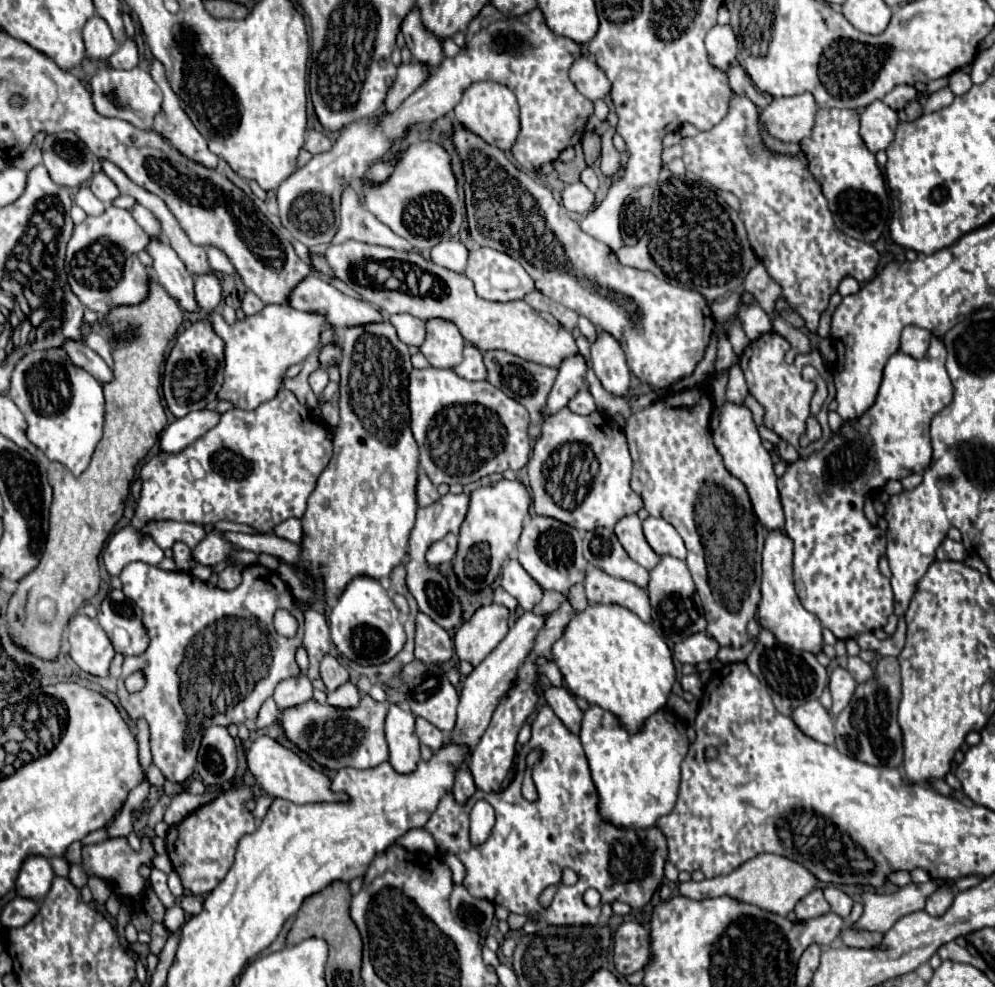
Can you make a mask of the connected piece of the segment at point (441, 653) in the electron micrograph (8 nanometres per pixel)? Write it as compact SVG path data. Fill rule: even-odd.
M423 612L417 614L415 658L425 664L443 664L453 656L453 642L449 634Z

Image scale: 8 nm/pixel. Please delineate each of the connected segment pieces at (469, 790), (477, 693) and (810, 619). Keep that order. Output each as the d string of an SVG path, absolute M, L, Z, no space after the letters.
M459 770L457 778L455 778L455 786L453 786L453 798L457 804L465 804L473 794L475 794L475 782L469 774L469 770Z
M525 612L523 616L519 616L515 626L503 638L503 642L467 676L467 680L463 684L463 692L461 692L459 710L457 710L457 726L451 732L453 742L467 744L469 752L475 748L475 744L479 742L479 738L483 736L483 732L489 726L493 710L497 708L497 704L505 696L505 692L511 688L511 684L517 676L517 670L525 662L527 654L533 650L537 634L545 626L545 620L547 620L547 614L535 614L535 612Z
M769 530L763 548L763 578L761 578L761 602L759 602L759 624L775 634L779 642L817 654L823 646L821 622L815 614L807 612L799 602L793 586L793 542L781 530Z

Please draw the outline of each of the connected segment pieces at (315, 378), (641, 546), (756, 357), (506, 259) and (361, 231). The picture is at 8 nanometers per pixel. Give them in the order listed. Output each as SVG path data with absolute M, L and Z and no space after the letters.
M315 370L315 372L309 376L309 384L311 384L315 396L321 396L323 388L327 386L327 382L329 382L329 378L327 378L327 372L325 372L325 370Z
M629 514L623 516L617 524L615 524L615 534L621 542L621 546L625 548L625 552L639 562L643 568L651 570L657 562L659 562L659 554L655 554L651 550L651 546L647 544L645 536L643 536L643 528L641 528L641 520L637 514Z
M767 332L767 334L763 334L761 338L757 338L755 342L751 342L751 344L745 348L745 352L741 354L739 366L741 366L743 374L745 374L745 380L747 380L747 386L749 386L749 394L765 408L765 426L767 426L769 430L777 432L777 434L779 434L783 440L787 440L789 444L793 444L793 446L797 448L797 452L799 452L801 458L807 458L807 456L819 452L819 450L829 442L831 430L829 430L829 424L827 424L827 408L821 408L821 412L817 414L817 420L819 420L819 424L821 424L821 428L823 428L823 438L821 438L819 442L809 444L807 448L801 448L801 446L799 446L799 438L801 438L801 434L805 434L807 418L809 418L809 414L811 414L809 402L811 402L811 396L813 396L813 392L815 392L815 384L803 380L801 368L803 368L805 364L811 364L811 366L823 376L823 380L827 382L827 386L829 386L829 396L827 396L827 402L825 402L825 404L829 404L829 402L835 398L833 376L831 376L831 372L827 370L827 366L823 364L823 360L819 358L817 352L807 354L807 356L799 354L799 356L795 356L793 364L787 364L787 362L785 362L787 350L789 350L789 342L787 342L783 336L779 336L779 334L775 334L775 332Z
M475 248L475 250L471 250L465 274L467 274L467 278L473 280L477 294L481 298L493 300L493 302L519 300L519 298L523 298L523 296L527 296L535 290L535 284L533 284L531 276L523 270L523 266L517 260L513 260L511 256L507 256L499 250L493 250L493 248Z
M347 186L341 200L341 226L331 244L341 244L345 240L359 240L367 244L389 246L399 252L411 250L411 244L405 238L393 234L383 222L379 222L369 210L359 204L357 188Z

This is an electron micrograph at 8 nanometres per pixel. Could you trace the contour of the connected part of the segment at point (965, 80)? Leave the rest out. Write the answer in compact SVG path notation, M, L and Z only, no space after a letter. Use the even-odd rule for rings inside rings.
M955 70L955 72L949 76L949 88L951 88L951 92L953 92L955 96L965 94L971 86L973 86L973 82L971 82L969 74L965 74L965 72L961 72L961 70Z

